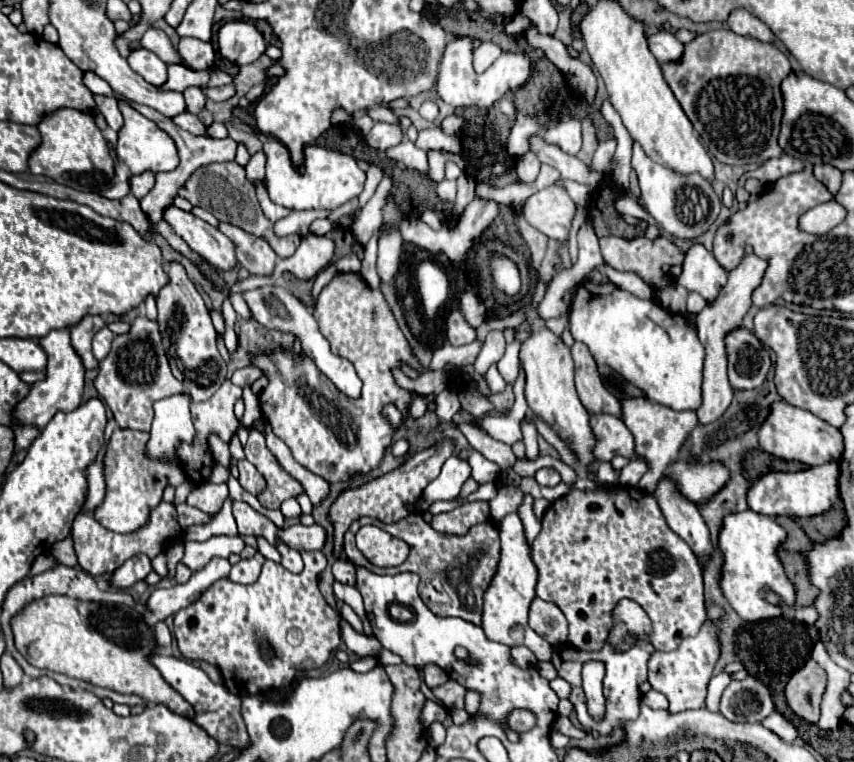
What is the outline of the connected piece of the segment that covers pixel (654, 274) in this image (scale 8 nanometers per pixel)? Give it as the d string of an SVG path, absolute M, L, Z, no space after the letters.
M610 235L610 237L602 237L600 239L600 249L602 249L602 257L608 265L616 267L618 271L628 271L628 273L636 273L638 277L642 277L650 287L654 289L662 289L662 287L668 287L672 283L670 275L662 271L662 265L676 265L680 263L678 259L682 259L682 251L678 245L674 245L672 239L668 237L658 237L654 241L646 239L646 237L634 237L634 239L626 239L626 237L616 237L616 235Z

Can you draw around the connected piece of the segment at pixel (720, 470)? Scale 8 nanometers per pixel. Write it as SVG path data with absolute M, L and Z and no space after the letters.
M678 461L670 465L668 475L678 483L680 491L694 503L706 501L728 481L728 469L720 463L690 467L688 463Z

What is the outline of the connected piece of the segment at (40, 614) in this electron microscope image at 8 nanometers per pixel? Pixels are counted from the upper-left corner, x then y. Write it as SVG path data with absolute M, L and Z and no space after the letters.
M48 595L46 599L28 603L26 611L18 611L10 625L14 631L14 645L30 665L64 673L118 693L132 693L148 703L162 703L188 719L194 717L190 703L174 691L148 661L150 653L156 651L154 633L134 607Z

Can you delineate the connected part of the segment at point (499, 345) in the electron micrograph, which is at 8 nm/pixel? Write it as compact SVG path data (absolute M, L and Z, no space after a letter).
M490 331L486 341L484 341L484 347L482 347L478 359L474 361L476 371L484 375L490 365L494 365L494 363L498 363L502 359L504 347L506 347L506 339L504 339L502 331Z

